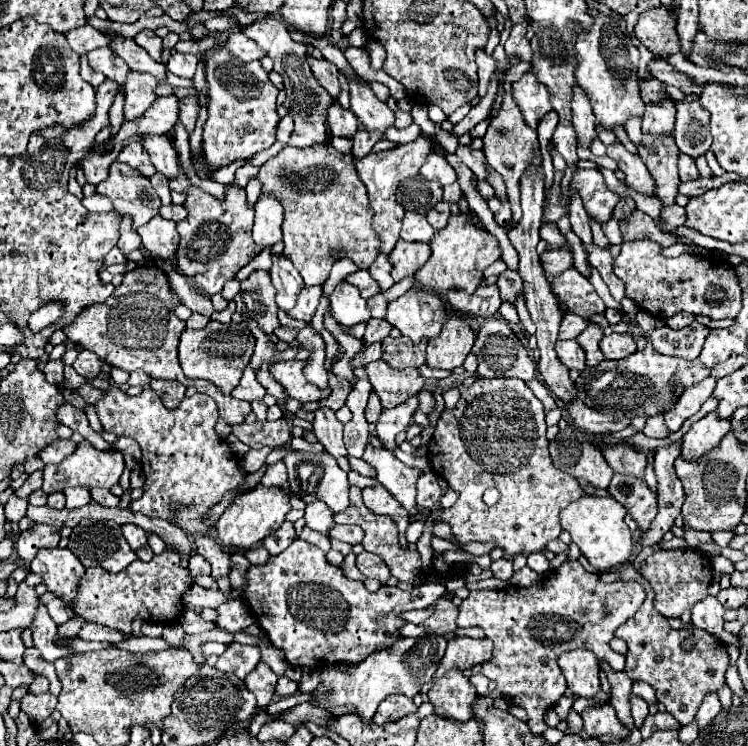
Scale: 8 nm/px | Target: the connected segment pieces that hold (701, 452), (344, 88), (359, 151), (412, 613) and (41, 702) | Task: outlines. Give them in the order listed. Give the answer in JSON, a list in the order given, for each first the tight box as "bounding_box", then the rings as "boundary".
[{"bounding_box":[681,412,731,462],"boundary":[[[709,412],[697,420],[689,432],[681,438],[681,458],[693,462],[713,450],[721,438],[731,430],[729,420],[719,420],[715,412]]]},{"bounding_box":[337,73,350,109],"boundary":[[[339,73],[339,81],[341,84],[341,92],[337,98],[337,102],[345,109],[350,109],[350,97],[348,103],[348,96],[349,96],[349,84],[347,78],[342,74]]]},{"bounding_box":[351,130,383,164],"boundary":[[[359,130],[355,136],[353,136],[353,150],[351,150],[351,156],[353,156],[353,164],[357,164],[357,160],[363,158],[363,154],[369,154],[373,144],[383,138],[381,134],[365,134],[363,130]]]},{"bounding_box":[401,604,435,624],"boundary":[[[435,604],[429,606],[429,608],[425,608],[425,610],[409,610],[409,612],[403,612],[401,618],[407,620],[407,622],[413,622],[413,624],[421,624],[421,622],[425,622],[433,614],[433,610],[435,610]]]},{"bounding_box":[21,692,57,724],"boundary":[[[27,692],[23,698],[21,698],[21,710],[35,722],[35,724],[41,724],[45,718],[51,716],[51,712],[55,710],[55,704],[57,704],[57,698],[53,694],[31,694]]]}]

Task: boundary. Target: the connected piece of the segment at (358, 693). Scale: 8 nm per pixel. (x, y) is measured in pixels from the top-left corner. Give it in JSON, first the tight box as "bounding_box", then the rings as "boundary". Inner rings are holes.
{"bounding_box":[309,634,447,722],"boundary":[[[427,634],[421,638],[399,638],[391,648],[377,650],[351,670],[337,670],[327,668],[321,672],[319,686],[309,694],[313,704],[351,704],[355,708],[355,714],[369,722],[373,714],[377,712],[377,706],[385,700],[387,694],[405,694],[413,698],[421,692],[421,686],[425,682],[431,682],[439,660],[445,652],[447,640],[437,634]]]}

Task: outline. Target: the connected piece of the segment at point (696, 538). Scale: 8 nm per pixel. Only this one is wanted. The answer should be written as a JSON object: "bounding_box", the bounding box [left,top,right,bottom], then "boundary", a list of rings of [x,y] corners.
{"bounding_box":[685,526,713,548],"boundary":[[[685,526],[685,542],[691,548],[699,548],[701,544],[713,544],[713,538],[711,538],[709,532],[697,532],[697,530],[689,530]]]}

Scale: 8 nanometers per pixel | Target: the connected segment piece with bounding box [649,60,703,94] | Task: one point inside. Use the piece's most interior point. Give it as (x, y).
(659, 69)

